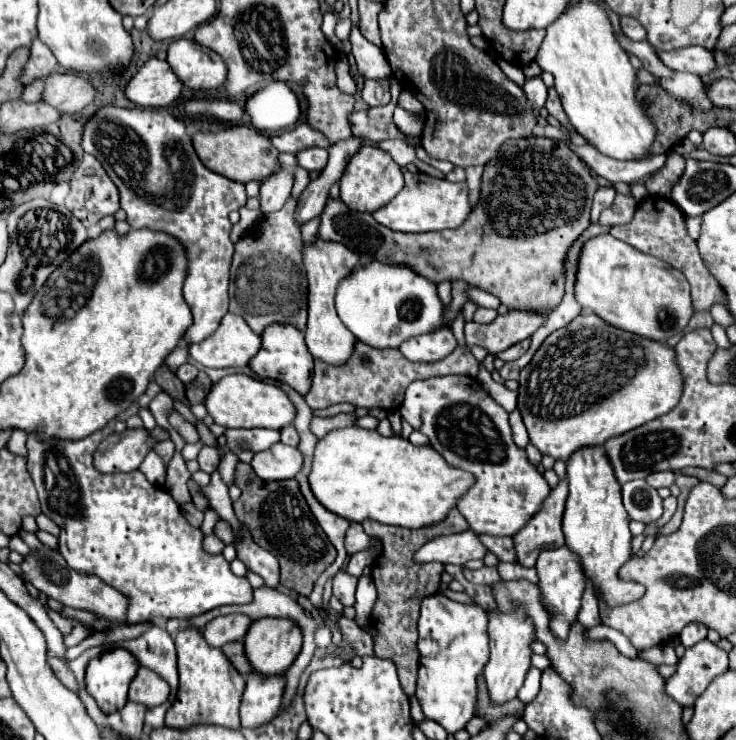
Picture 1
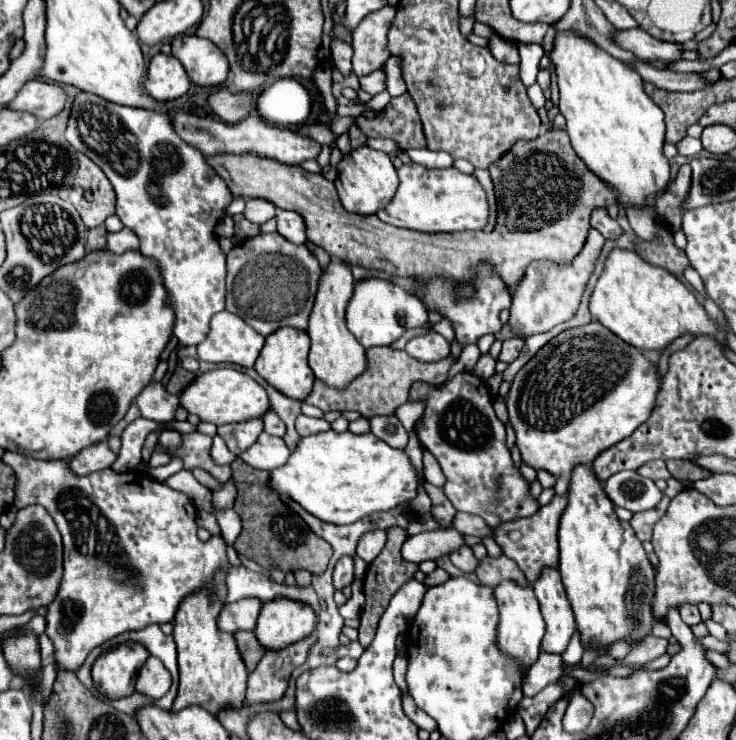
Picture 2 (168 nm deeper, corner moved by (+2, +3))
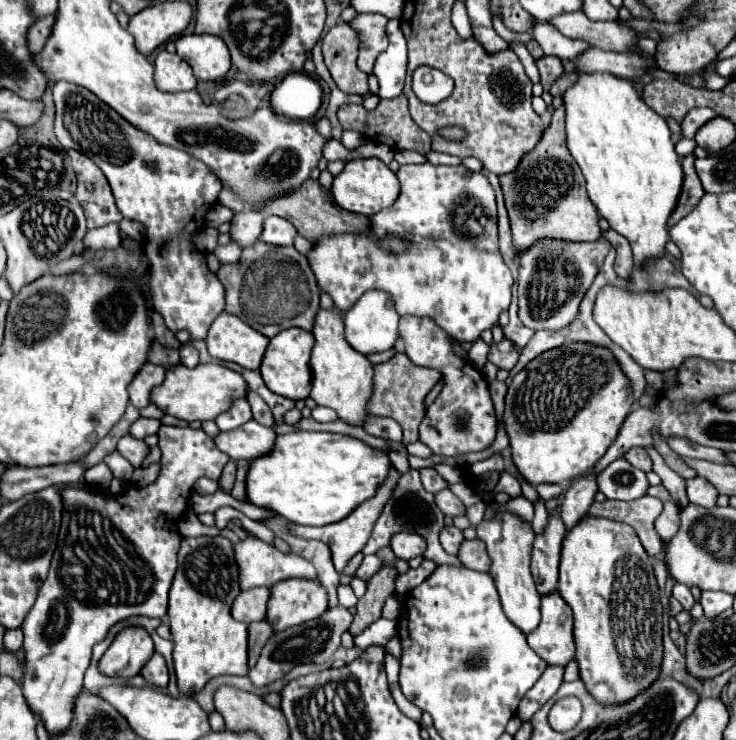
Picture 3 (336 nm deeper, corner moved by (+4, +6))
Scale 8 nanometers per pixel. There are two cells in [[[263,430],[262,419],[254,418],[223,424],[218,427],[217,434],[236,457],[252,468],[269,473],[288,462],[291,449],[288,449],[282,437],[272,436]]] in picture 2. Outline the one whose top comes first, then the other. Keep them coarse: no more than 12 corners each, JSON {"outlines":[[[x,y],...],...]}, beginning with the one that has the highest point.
{"outlines":[[[261,418],[223,424],[217,434],[239,457],[264,430]],[[260,433],[239,457],[250,467],[274,471],[288,462],[282,437]]]}

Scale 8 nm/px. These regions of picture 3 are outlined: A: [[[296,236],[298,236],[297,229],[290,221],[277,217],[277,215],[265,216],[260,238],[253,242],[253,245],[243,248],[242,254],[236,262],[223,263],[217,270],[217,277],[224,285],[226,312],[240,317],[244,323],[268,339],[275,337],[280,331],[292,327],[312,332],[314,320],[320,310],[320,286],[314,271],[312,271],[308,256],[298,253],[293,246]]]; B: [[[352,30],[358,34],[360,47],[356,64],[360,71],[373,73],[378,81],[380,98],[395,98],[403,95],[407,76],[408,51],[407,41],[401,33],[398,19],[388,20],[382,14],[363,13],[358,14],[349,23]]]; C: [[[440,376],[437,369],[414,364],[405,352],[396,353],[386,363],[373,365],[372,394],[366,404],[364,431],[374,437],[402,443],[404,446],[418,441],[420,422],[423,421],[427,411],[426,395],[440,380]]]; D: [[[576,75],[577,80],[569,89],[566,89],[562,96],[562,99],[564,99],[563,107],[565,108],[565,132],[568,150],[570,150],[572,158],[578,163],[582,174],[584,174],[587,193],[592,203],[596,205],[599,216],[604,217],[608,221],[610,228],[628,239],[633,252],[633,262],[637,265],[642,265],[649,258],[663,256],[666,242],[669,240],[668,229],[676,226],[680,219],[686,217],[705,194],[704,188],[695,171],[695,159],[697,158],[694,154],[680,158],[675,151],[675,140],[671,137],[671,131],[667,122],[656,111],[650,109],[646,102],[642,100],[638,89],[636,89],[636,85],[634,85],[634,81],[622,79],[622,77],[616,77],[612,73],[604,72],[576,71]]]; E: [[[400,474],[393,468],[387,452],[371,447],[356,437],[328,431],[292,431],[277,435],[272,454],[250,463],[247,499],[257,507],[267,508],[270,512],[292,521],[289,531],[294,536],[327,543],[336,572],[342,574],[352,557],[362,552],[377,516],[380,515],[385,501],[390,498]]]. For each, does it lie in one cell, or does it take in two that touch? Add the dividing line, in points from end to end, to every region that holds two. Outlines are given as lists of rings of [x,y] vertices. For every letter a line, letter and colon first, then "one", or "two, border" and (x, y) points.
A: two, border (259, 238), (269, 243), (292, 246)
B: two, border (389, 20), (386, 24), (388, 35), (387, 47), (375, 59), (371, 72)
C: two, border (367, 414), (377, 414), (393, 418), (402, 429), (402, 442)
D: two, border (681, 158), (682, 180), (675, 204), (668, 215), (666, 222), (668, 228)
E: two, border (392, 467), (375, 495), (360, 504), (343, 519), (321, 526), (293, 524)

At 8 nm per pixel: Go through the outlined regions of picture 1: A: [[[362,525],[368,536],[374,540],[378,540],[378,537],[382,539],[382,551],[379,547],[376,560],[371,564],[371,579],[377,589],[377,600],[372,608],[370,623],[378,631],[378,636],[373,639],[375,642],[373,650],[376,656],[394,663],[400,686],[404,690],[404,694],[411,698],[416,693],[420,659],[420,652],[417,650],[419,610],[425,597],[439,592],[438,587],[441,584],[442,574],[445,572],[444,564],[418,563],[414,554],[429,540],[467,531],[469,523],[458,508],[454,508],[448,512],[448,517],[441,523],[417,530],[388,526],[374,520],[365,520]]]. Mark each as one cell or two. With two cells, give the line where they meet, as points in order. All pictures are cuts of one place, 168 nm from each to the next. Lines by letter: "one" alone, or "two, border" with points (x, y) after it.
A: one

